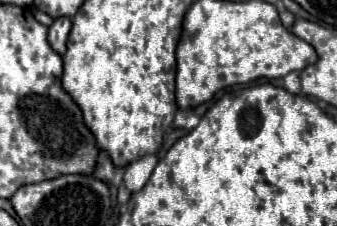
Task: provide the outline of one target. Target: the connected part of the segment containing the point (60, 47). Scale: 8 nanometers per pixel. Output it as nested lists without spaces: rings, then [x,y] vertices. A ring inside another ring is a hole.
[[[55,18],[53,24],[49,26],[49,44],[59,56],[65,54],[69,32],[71,32],[71,18]]]

